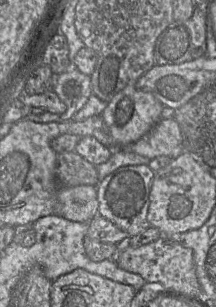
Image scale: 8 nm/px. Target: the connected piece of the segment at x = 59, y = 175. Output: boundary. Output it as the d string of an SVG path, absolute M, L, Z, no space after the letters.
M76 151L57 153L56 180L60 187L99 183L96 166Z

